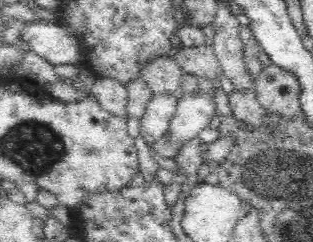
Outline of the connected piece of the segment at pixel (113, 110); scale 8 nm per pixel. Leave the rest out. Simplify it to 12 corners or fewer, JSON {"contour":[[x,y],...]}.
{"contour":[[96,78],[100,107],[127,120],[128,92],[117,78]]}

